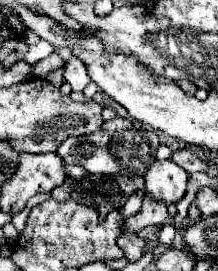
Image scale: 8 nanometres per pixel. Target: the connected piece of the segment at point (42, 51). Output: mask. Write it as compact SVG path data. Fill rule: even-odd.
M31 45L27 51L27 55L25 55L25 61L29 63L29 65L33 65L33 63L37 63L39 59L43 59L43 57L47 57L47 55L51 55L53 53L53 46L34 46Z

